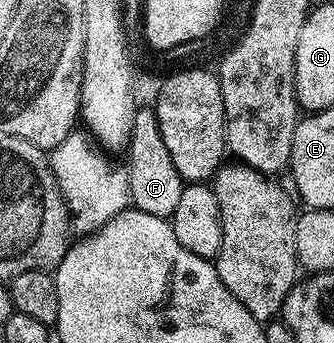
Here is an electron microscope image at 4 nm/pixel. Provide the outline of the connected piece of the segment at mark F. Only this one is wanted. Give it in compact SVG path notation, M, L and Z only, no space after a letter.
M136 109L135 123L131 129L131 141L125 147L126 154L131 206L141 212L149 212L149 216L170 219L177 204L181 201L181 192L185 183L183 177L177 172L177 168L173 168L173 159L169 156L169 148L165 148L165 140L161 140L161 128L157 124L154 109Z

